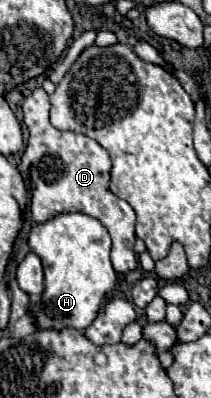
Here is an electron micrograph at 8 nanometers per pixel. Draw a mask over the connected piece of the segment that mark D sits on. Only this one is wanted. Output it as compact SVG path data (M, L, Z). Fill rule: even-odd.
M37 87L23 101L25 125L29 129L29 141L21 157L21 169L29 175L31 181L31 217L35 223L47 221L59 213L81 211L91 217L97 217L113 239L111 263L117 273L129 273L137 269L135 245L135 211L133 207L115 197L109 191L109 171L111 157L95 139L85 137L73 131L59 131L49 121L49 95L43 87Z

